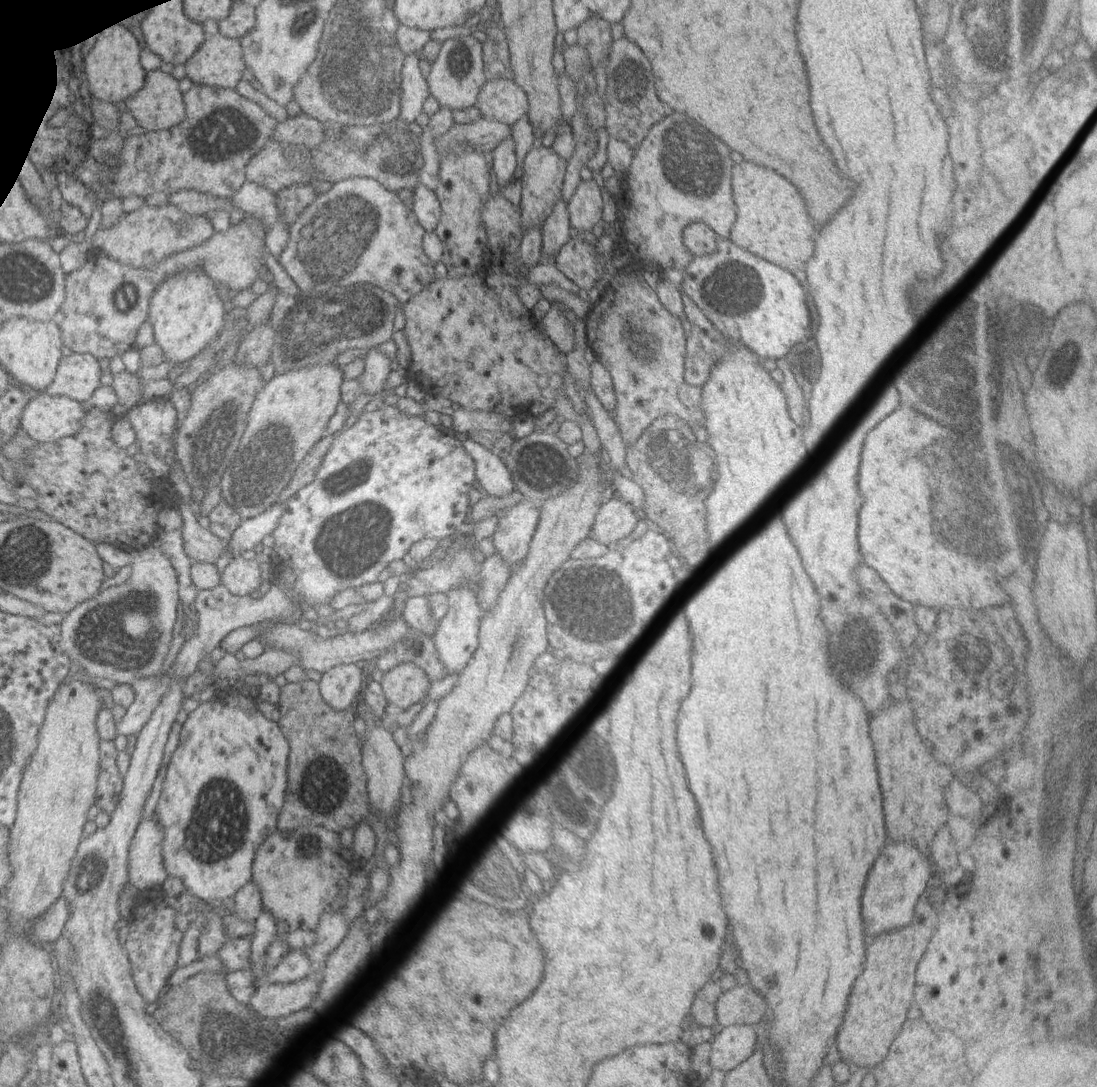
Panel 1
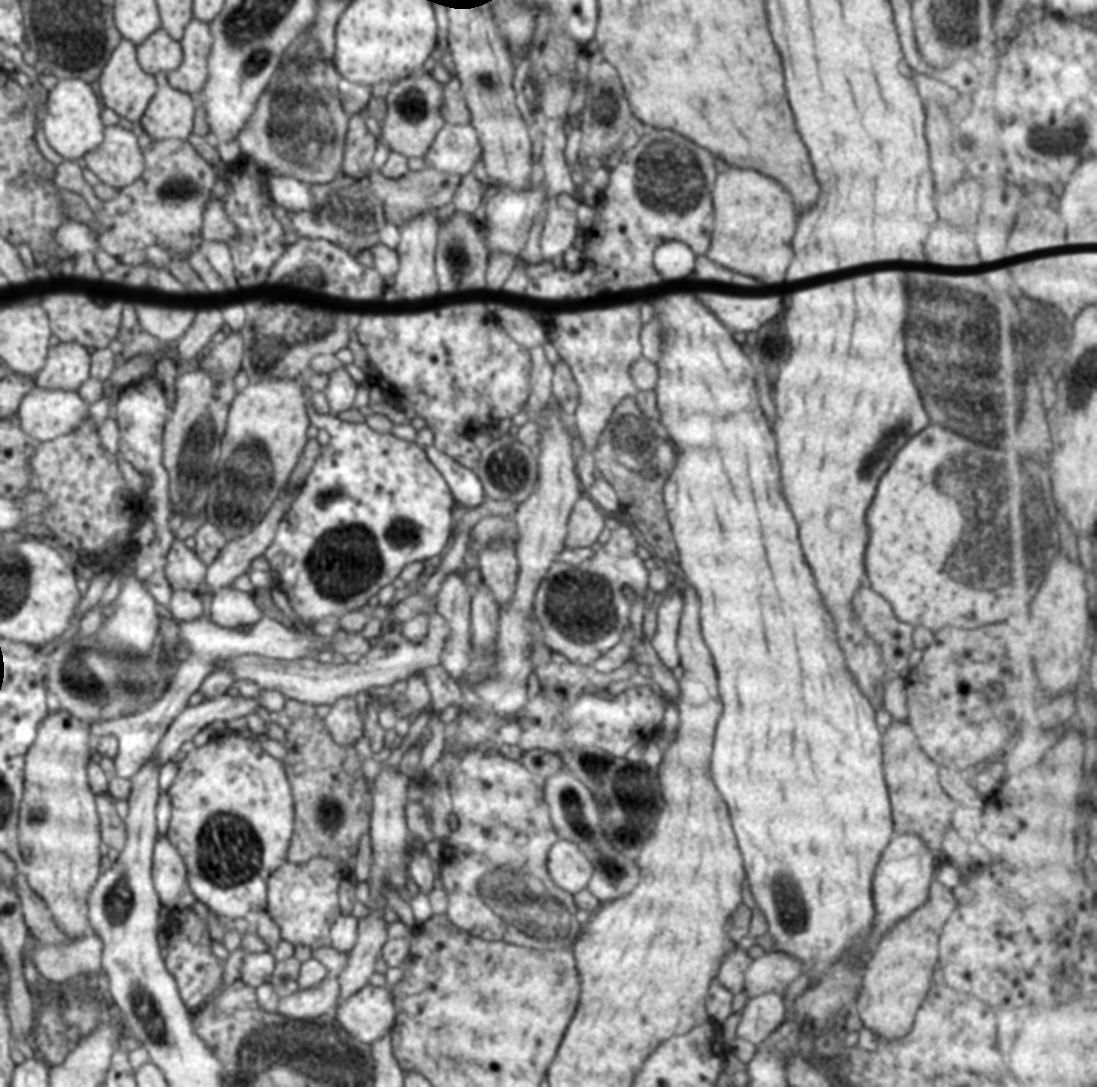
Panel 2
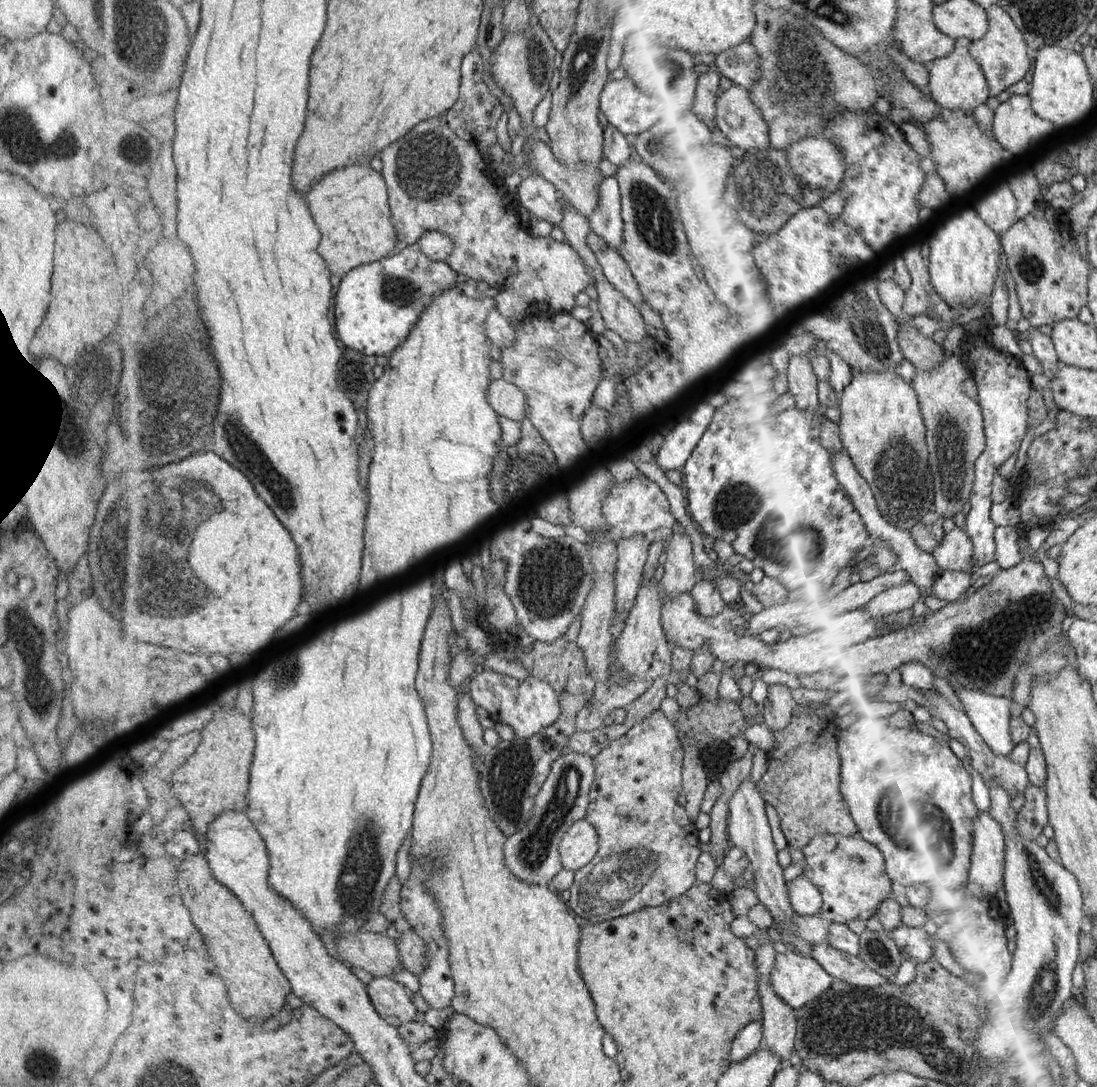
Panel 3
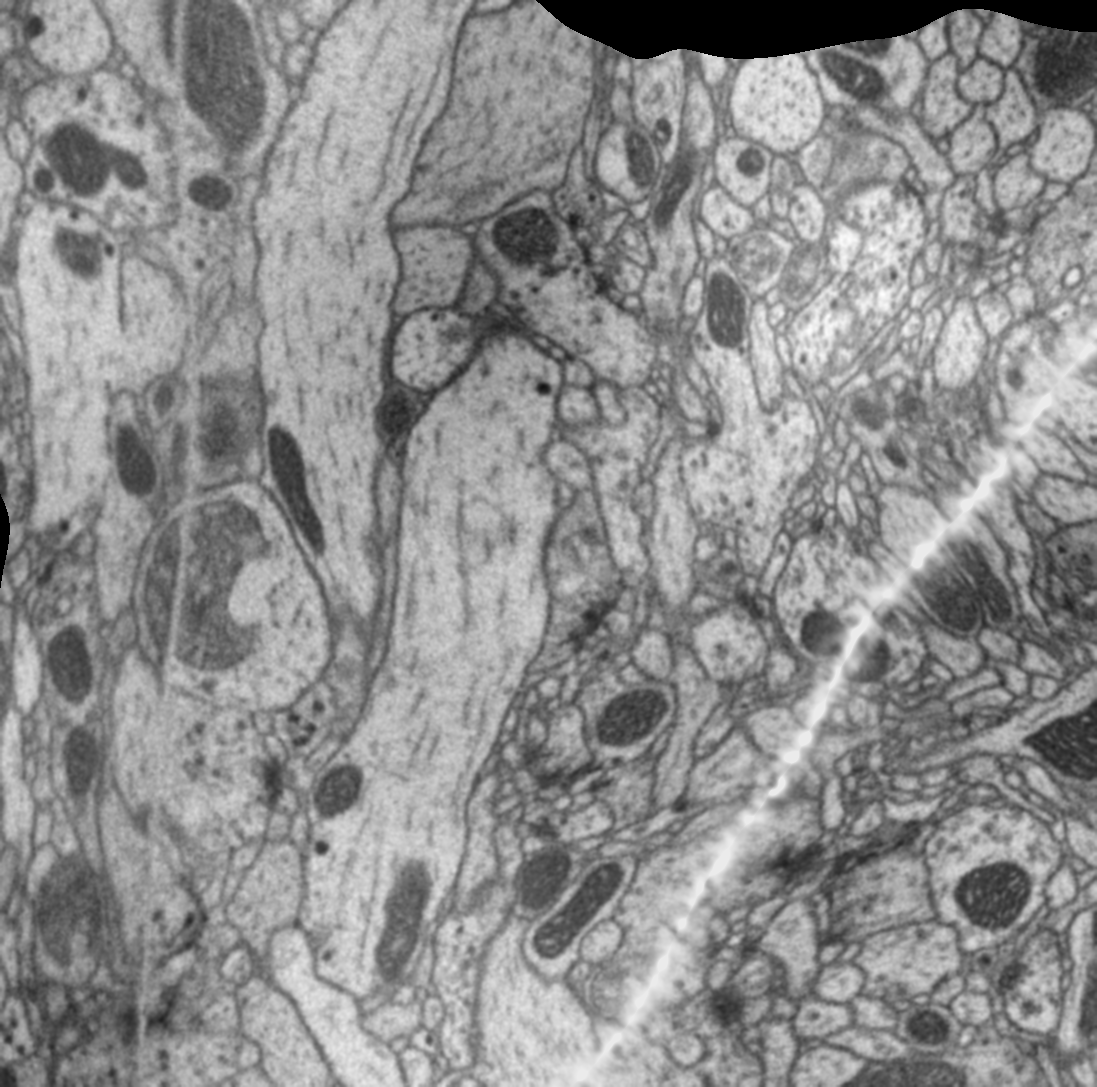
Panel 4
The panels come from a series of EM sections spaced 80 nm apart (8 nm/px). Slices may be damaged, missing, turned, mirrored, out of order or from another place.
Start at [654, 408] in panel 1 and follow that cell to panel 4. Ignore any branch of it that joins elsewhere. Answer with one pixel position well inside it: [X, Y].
[616, 453]

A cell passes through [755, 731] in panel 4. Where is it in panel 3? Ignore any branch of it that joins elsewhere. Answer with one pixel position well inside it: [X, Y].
[983, 648]

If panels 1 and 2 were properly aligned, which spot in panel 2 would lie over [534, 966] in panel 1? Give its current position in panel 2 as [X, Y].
[577, 989]

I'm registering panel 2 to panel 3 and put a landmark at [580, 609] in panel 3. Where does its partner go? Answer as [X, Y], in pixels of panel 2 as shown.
[551, 631]

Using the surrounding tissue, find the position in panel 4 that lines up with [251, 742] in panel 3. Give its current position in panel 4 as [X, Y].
[302, 854]

